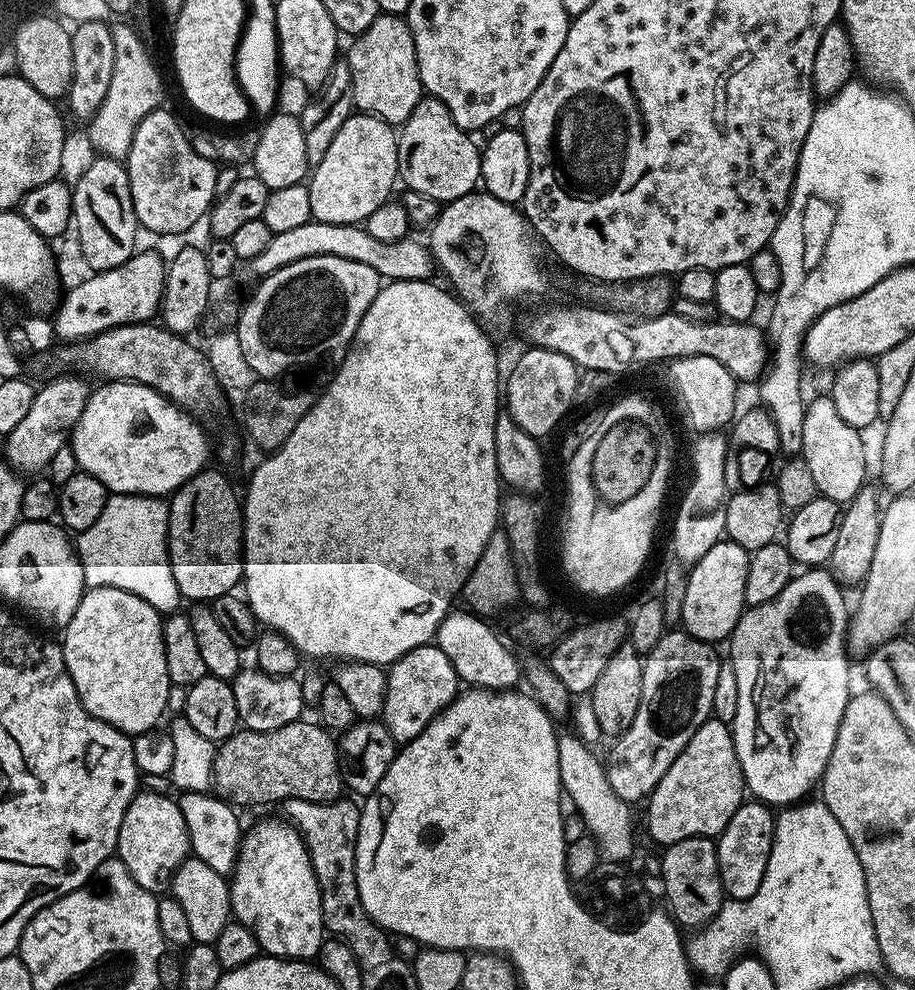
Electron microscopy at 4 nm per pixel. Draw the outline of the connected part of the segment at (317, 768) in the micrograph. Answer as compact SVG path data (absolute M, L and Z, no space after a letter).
M295 720L293 724L278 726L278 730L266 730L265 732L238 730L230 738L219 741L212 762L211 787L221 800L227 800L236 806L272 804L275 800L327 802L341 795L340 773L333 737L321 725L306 725L301 720Z

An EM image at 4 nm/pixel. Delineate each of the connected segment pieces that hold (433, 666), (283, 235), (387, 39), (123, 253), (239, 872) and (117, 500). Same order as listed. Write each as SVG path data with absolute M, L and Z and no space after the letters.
M432 642L398 658L387 669L386 675L388 685L384 695L382 723L400 746L410 743L458 695L458 677L454 666L450 666L450 658L446 658L446 654L442 654L442 650Z
M311 220L309 224L306 226L298 226L295 230L282 230L281 232L275 233L270 242L269 246L259 254L257 257L254 257L250 261L250 267L252 267L252 272L256 276L266 276L262 278L268 278L271 276L268 276L271 274L279 273L281 268L287 268L288 265L293 264L294 262L298 262L302 258L310 258L311 256L337 256L338 258L350 258L354 262L362 262L362 266L370 266L374 269L374 271L381 276L385 281L388 282L395 282L398 280L428 280L429 277L431 277L432 268L434 269L434 257L429 251L427 247L424 248L422 245L419 244L418 241L412 240L413 238L405 238L402 240L399 240L398 242L378 242L378 238L374 238L370 233L368 233L367 227L361 226L360 224L327 224L326 222L322 222L321 220Z
M381 14L377 16L376 21L370 25L362 35L355 37L351 41L352 49L348 52L348 59L346 59L346 65L348 66L351 72L351 87L352 87L352 103L355 105L357 109L360 108L362 111L361 113L364 114L375 114L381 120L387 120L389 124L393 126L399 126L404 123L404 119L407 118L410 113L412 113L412 103L414 100L414 96L411 96L408 93L408 68L410 72L410 65L413 63L414 56L413 53L410 51L410 33L408 31L408 21L407 19L398 17L398 16L390 16L387 14Z
M96 158L77 178L72 188L72 219L80 239L80 252L93 273L114 270L137 251L138 221L128 185L128 169L121 161Z
M260 820L252 829L243 833L236 853L235 867L230 873L230 912L239 923L244 924L258 938L261 949L267 955L279 956L281 958L291 958L293 960L311 961L320 955L320 944L326 938L326 929L324 927L324 911L320 905L320 887L316 881L316 875L312 869L312 853L304 845L304 838L291 823L283 824L280 820Z
M139 494L109 495L98 522L79 533L78 555L91 587L121 588L150 602L161 614L175 613L182 604L168 561L168 504L163 499Z

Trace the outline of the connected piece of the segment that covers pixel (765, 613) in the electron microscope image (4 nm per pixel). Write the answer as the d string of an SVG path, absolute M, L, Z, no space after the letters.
M816 566L811 570L804 570L801 574L793 575L792 581L784 587L782 594L776 600L771 600L769 604L752 606L741 615L736 624L736 629L732 631L730 645L732 644L732 657L730 663L734 670L734 678L738 678L738 714L734 722L730 725L732 730L732 741L738 754L738 762L744 771L744 783L747 791L752 792L757 801L763 802L769 806L791 806L797 802L803 801L808 792L808 787L812 783L819 781L824 775L824 767L830 756L830 750L833 749L834 738L838 732L838 726L842 720L842 714L846 710L850 699L848 692L848 662L845 649L842 645L846 640L846 633L849 631L850 612L844 609L844 596L839 592L837 581L832 579L831 571L823 567Z

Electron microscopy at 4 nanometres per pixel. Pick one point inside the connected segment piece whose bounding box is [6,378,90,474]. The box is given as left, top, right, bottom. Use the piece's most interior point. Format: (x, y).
(32, 444)

